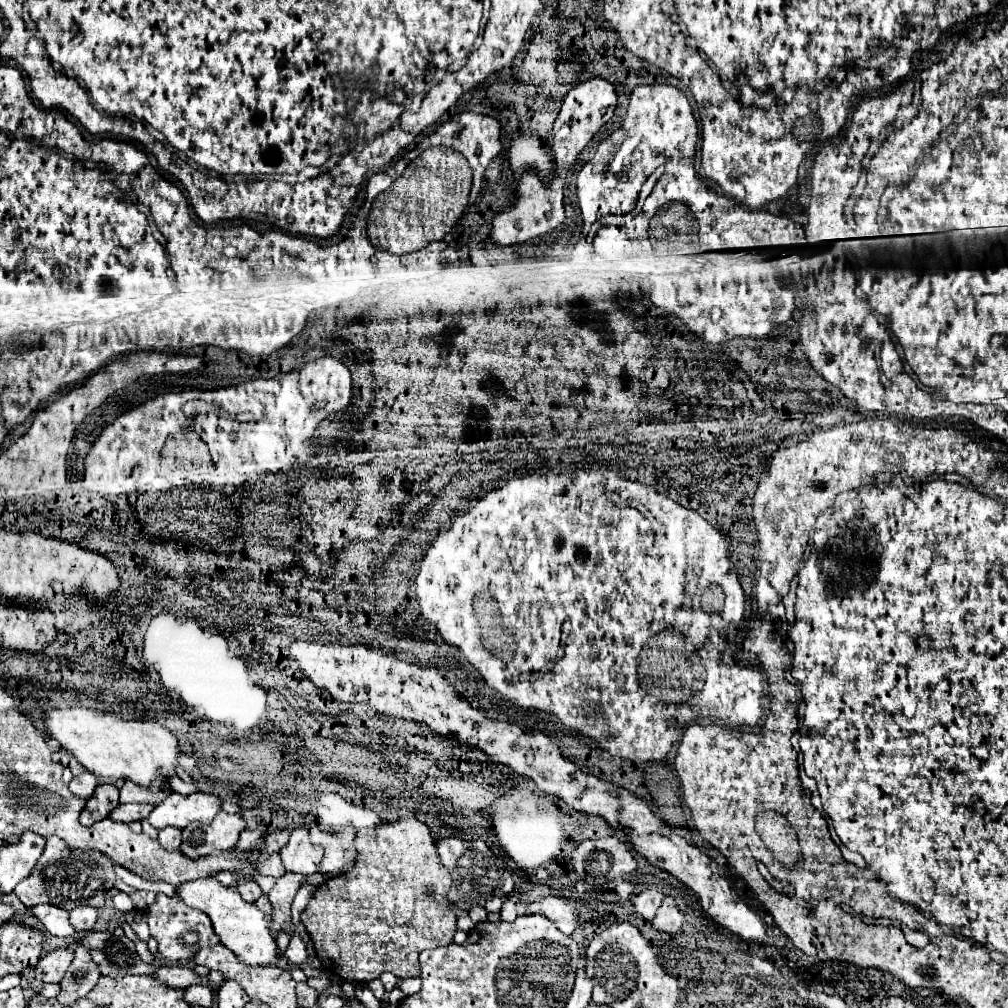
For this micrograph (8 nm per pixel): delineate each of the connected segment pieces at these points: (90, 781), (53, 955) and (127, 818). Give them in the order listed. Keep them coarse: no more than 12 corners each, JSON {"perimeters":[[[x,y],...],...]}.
{"perimeters":[[[92,772],[72,778],[70,792],[78,798],[90,798],[98,786]],[[74,948],[44,954],[34,968],[38,982],[58,984],[68,970]],[[148,804],[116,806],[108,818],[130,824],[152,812]]]}

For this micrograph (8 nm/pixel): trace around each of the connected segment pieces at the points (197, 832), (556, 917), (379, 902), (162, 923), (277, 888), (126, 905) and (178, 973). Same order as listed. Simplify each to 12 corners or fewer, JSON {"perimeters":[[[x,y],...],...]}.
{"perimeters":[[[218,814],[212,824],[182,830],[182,854],[190,860],[228,852],[246,822]],[[547,896],[526,913],[544,913],[560,931],[576,940],[580,922],[574,900]],[[416,818],[358,830],[300,916],[346,982],[418,978],[452,880]],[[156,894],[150,936],[170,962],[220,942],[202,910]],[[284,874],[268,898],[272,902],[272,932],[292,932],[290,906],[302,882],[320,884],[312,876]],[[124,892],[112,898],[114,908],[128,912],[134,908],[130,896]],[[160,966],[152,978],[172,988],[208,984],[188,966]]]}

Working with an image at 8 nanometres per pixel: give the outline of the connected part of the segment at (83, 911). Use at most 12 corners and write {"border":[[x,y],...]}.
{"border":[[80,906],[70,912],[76,932],[90,932],[96,924],[96,908]]}

